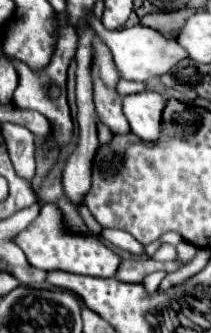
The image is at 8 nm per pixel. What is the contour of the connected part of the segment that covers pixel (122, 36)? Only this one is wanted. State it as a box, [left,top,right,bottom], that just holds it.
[90,16,188,82]

